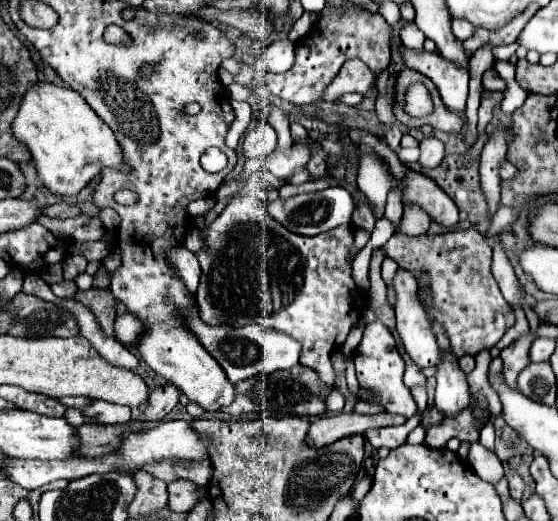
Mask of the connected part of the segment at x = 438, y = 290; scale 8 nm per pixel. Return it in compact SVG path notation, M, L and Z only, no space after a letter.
M476 229L450 231L434 239L428 239L428 235L408 237L402 233L394 233L384 249L390 259L394 259L400 267L412 271L416 279L426 273L430 295L434 297L434 301L430 303L430 311L440 311L440 319L458 357L464 351L472 351L476 355L486 347L494 347L504 331L514 325L514 313L500 295L498 283L494 281L490 271L492 249Z

